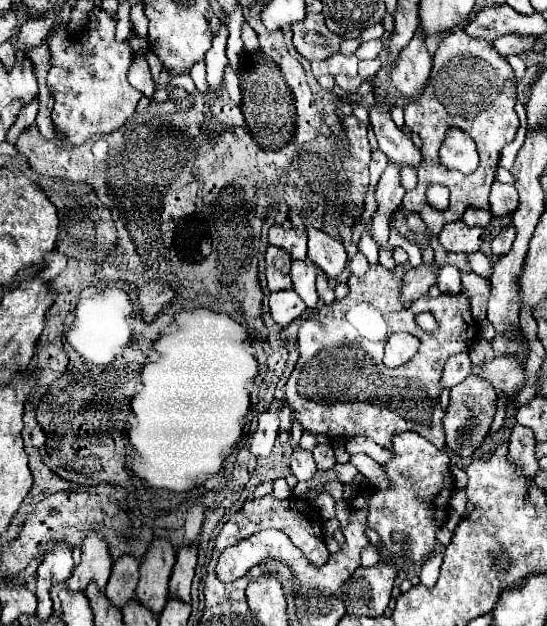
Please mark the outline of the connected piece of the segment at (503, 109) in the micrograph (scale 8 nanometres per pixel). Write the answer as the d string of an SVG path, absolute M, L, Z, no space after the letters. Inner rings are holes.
M455 27L455 29L453 29L453 31L451 31L451 33L449 33L449 35L447 35L447 37L445 37L445 39L443 39L443 41L441 41L441 45L439 45L439 49L437 49L437 51L435 51L435 55L433 55L433 69L431 69L431 75L429 75L429 79L427 79L427 85L425 85L425 89L423 89L423 93L421 93L421 95L419 95L419 97L417 97L417 99L415 99L415 101L411 101L411 103L409 103L409 105L407 105L407 107L405 107L405 124L407 127L409 127L409 129L413 129L413 131L415 131L415 133L417 133L417 135L419 135L419 137L421 137L421 139L423 139L423 147L421 147L421 152L422 152L423 156L425 157L425 161L423 161L423 167L419 167L419 183L417 183L417 187L415 187L415 189L411 189L411 191L407 191L407 193L405 193L405 197L403 197L403 203L401 203L401 207L399 207L399 209L397 209L397 213L395 213L395 221L393 221L393 223L395 223L395 227L397 227L397 229L399 229L399 231L401 231L401 235L403 235L403 237L405 237L405 239L407 239L407 241L415 241L415 243L417 243L417 245L427 245L427 243L429 243L429 241L427 241L427 239L425 239L425 235L423 235L423 233L417 233L417 231L409 231L409 227L407 227L407 223L405 223L405 217L407 217L407 215L409 215L409 213L417 213L417 215L419 215L419 217L421 217L421 219L423 219L423 223L425 223L425 225L427 225L427 229L429 229L429 231L433 231L433 233L439 233L439 231L441 231L441 227L443 227L443 225L445 225L445 223L449 223L449 221L457 221L457 219L461 219L461 217L463 217L463 213L465 213L465 209L467 209L467 207L483 207L483 209L489 209L489 189L491 189L491 183L489 183L489 185L487 185L487 183L481 183L481 181L477 181L477 171L479 171L479 173L487 173L487 171L495 171L495 169L497 169L497 161L499 161L499 153L501 153L501 149L503 149L503 147L505 147L505 145L507 145L507 143L509 143L509 141L513 141L513 137L515 137L515 131L517 131L517 127L519 127L519 119L517 119L517 113L515 113L515 101L517 101L517 83L515 83L515 73L513 73L513 69L511 69L511 65L509 65L509 63L507 63L507 61L505 61L505 59L503 59L503 57L501 57L501 55L497 55L497 51L495 51L495 47L493 47L493 43L483 43L483 41L481 41L481 39L471 39L471 37L469 37L469 35L467 35L467 33L465 33L465 31L463 31L463 29L459 29L459 27ZM449 125L457 125L457 127L461 127L461 129L463 129L463 131L467 131L467 133L469 133L469 135L471 135L471 137L473 137L473 141L475 141L475 143L477 143L477 151L479 151L479 155L481 155L481 159L483 159L483 163L485 163L485 169L487 169L487 171L485 171L485 169L481 169L481 161L479 161L479 167L477 167L477 169L475 169L475 171L473 171L473 173L471 173L471 175L463 175L463 173L459 173L459 171L455 171L455 169L447 169L447 167L443 167L443 165L441 165L441 163L439 163L439 147L441 147L441 143L443 143L443 139L445 139L445 133L447 133L447 127L449 127ZM433 183L441 183L441 185L447 185L447 187L449 187L449 189L451 189L451 203L449 203L449 207L447 207L447 209L445 209L445 211L437 211L437 209L435 209L435 207L431 207L431 205L429 205L429 203L427 203L427 197L425 197L425 193L427 193L427 189L429 189L429 187L431 187L431 185L433 185ZM461 195L463 195L463 197L465 197L465 195L471 195L471 197L467 197L467 199L469 199L469 201L471 201L471 203L465 203L465 201L461 201Z

